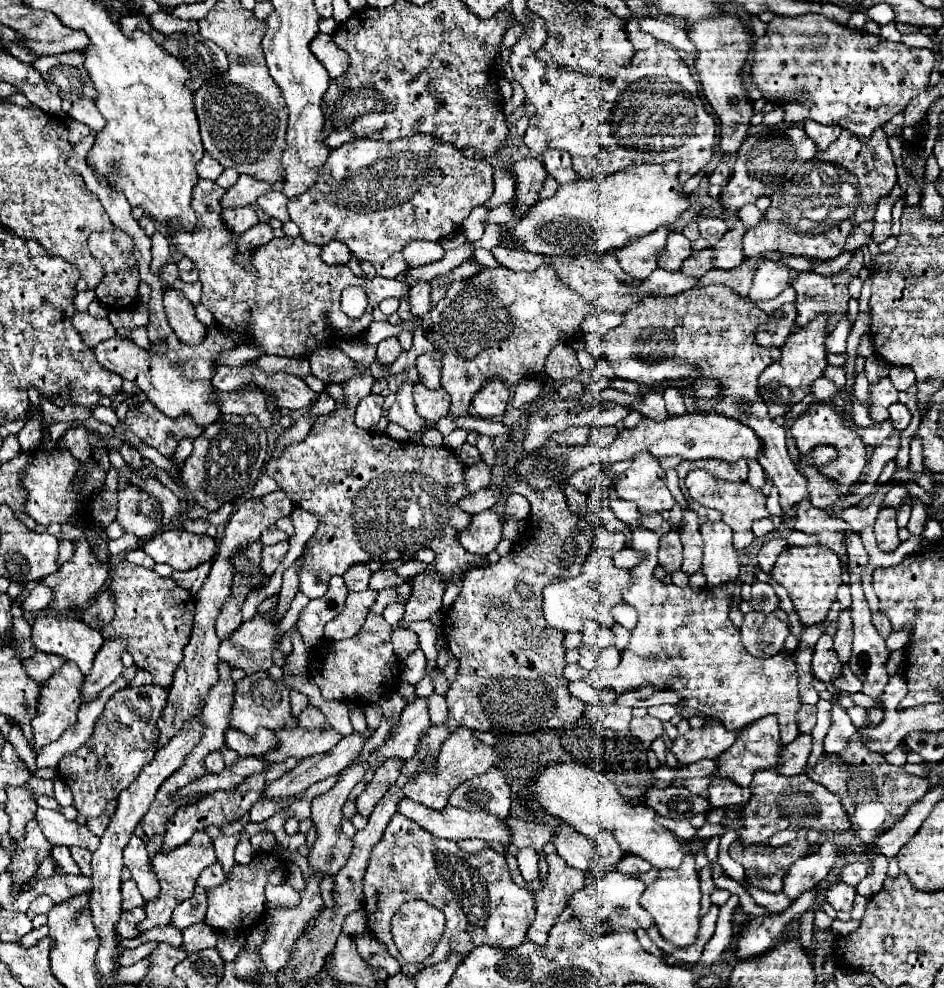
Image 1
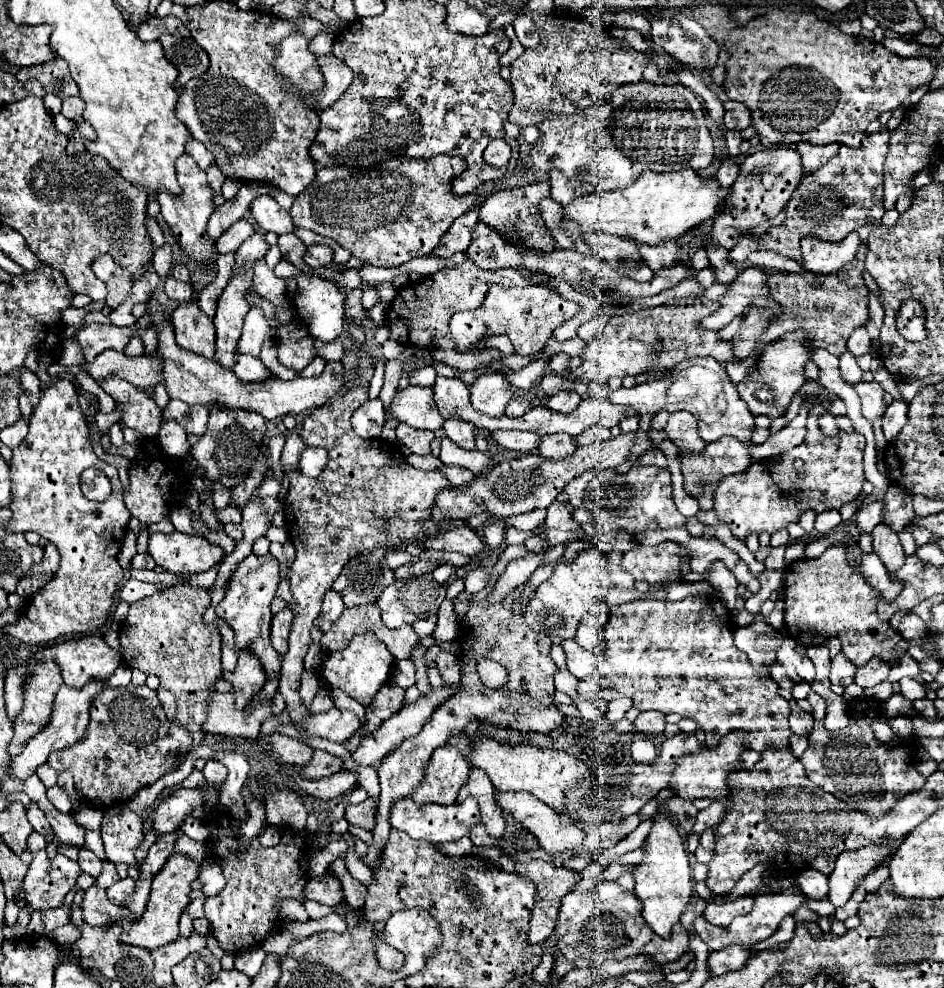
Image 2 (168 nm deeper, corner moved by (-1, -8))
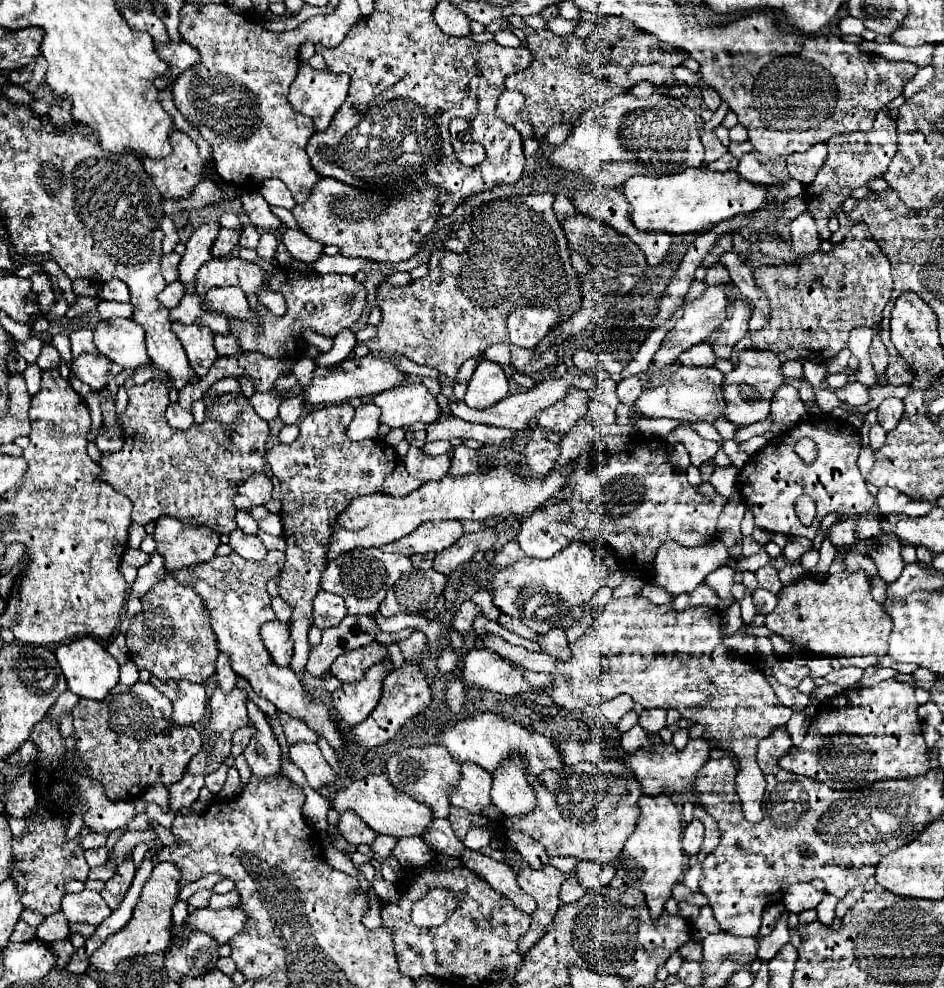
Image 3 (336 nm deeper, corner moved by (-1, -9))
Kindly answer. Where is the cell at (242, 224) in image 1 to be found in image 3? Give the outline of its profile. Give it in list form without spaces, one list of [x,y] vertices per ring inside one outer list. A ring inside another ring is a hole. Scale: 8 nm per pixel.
[[[220,229],[218,231],[218,237],[214,239],[212,243],[212,257],[224,257],[228,255],[236,245],[238,245],[238,239],[240,239],[240,233],[238,231],[232,231],[232,229]]]

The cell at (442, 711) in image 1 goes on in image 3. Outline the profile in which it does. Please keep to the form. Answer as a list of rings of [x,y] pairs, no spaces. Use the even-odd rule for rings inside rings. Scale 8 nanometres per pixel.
[[[414,631],[408,639],[398,641],[398,647],[404,655],[406,661],[412,661],[414,665],[422,665],[422,661],[428,655],[428,645],[426,645],[426,635],[422,631]]]

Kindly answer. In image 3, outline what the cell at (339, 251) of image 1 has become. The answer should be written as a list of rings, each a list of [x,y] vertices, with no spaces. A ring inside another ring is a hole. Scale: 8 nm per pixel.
[[[288,229],[284,235],[284,245],[292,253],[294,259],[310,265],[322,255],[322,245],[318,245],[314,239],[306,237],[300,229]]]

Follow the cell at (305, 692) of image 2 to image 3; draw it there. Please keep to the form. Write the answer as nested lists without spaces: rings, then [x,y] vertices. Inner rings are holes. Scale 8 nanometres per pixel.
[[[348,615],[340,625],[324,631],[322,643],[310,649],[306,669],[315,678],[320,678],[326,669],[330,669],[336,657],[340,657],[346,651],[370,645],[376,633],[378,625],[372,621],[372,617]]]

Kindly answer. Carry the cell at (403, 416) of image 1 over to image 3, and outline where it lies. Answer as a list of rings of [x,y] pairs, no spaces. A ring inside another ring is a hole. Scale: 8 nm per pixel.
[[[410,445],[410,451],[404,459],[404,465],[406,465],[406,471],[422,481],[422,483],[428,483],[428,481],[440,481],[448,469],[450,469],[450,457],[448,455],[440,455],[440,457],[426,457],[422,453],[422,449]]]

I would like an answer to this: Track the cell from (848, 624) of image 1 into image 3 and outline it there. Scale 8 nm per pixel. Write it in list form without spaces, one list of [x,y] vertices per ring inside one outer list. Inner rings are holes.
[[[844,667],[840,671],[830,671],[824,679],[830,681],[830,683],[838,683],[844,689],[850,689],[850,687],[856,685],[856,681],[860,681],[862,673],[864,671],[860,667]]]

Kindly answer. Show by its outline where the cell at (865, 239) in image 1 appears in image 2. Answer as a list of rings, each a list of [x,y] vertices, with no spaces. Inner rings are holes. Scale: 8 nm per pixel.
[[[852,232],[838,244],[804,236],[802,238],[802,254],[804,254],[802,268],[808,272],[836,272],[852,262],[860,242],[862,240],[856,232]]]

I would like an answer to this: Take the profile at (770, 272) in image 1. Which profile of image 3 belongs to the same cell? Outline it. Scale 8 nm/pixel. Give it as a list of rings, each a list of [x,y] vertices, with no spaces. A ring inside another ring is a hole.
[[[710,285],[710,287],[706,287],[706,291],[704,291],[698,299],[686,303],[686,305],[684,305],[684,315],[676,321],[676,325],[674,325],[672,329],[666,331],[666,337],[662,339],[662,345],[660,345],[660,349],[656,351],[656,355],[654,355],[654,359],[652,359],[654,367],[656,367],[656,369],[668,367],[668,365],[672,365],[672,363],[678,361],[678,357],[680,357],[682,351],[688,351],[690,347],[702,343],[702,341],[710,335],[710,329],[716,329],[716,327],[726,319],[726,305],[728,305],[728,303],[730,303],[730,301],[724,297],[722,285]]]

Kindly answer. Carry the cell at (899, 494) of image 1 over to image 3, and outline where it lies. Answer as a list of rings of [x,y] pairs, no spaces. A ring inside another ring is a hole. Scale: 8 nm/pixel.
[[[846,517],[826,529],[826,539],[832,541],[834,547],[850,547],[858,539],[854,539],[854,519]]]

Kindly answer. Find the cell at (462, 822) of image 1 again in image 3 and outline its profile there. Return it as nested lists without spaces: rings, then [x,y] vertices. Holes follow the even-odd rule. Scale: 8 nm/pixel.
[[[370,775],[360,781],[352,781],[344,789],[336,791],[330,807],[338,813],[354,811],[372,831],[396,837],[412,837],[412,835],[420,837],[434,819],[430,815],[430,809],[426,809],[426,805],[418,805],[418,801],[412,801],[410,795],[396,791],[396,787],[388,781],[386,775]]]

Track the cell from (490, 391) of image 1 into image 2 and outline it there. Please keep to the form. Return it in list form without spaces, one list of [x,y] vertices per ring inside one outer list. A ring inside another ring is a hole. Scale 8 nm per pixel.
[[[500,372],[484,374],[470,386],[472,408],[492,418],[500,418],[504,414],[512,396],[514,390]]]

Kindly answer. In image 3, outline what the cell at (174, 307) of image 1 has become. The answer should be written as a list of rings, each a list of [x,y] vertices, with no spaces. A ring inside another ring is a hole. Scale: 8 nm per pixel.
[[[172,323],[172,331],[184,345],[194,373],[198,377],[206,377],[208,369],[218,357],[214,349],[214,333],[202,325],[182,325],[182,323]]]

